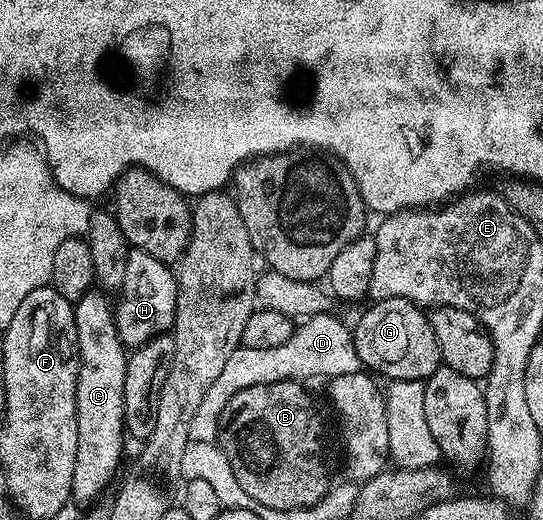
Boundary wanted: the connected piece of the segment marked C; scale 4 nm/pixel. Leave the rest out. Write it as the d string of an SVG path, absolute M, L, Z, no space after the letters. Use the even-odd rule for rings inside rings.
M95 287L73 302L78 336L76 379L76 471L72 475L71 498L93 503L111 488L110 480L122 461L122 437L126 420L127 346L122 344L114 322L112 301Z

